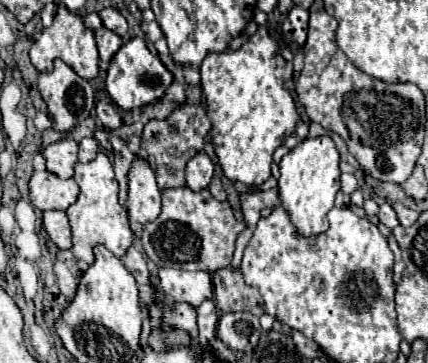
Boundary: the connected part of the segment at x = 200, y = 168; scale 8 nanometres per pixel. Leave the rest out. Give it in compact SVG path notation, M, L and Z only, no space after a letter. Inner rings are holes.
M199 151L189 163L187 163L187 187L193 191L201 191L209 185L213 177L213 161L205 151Z

